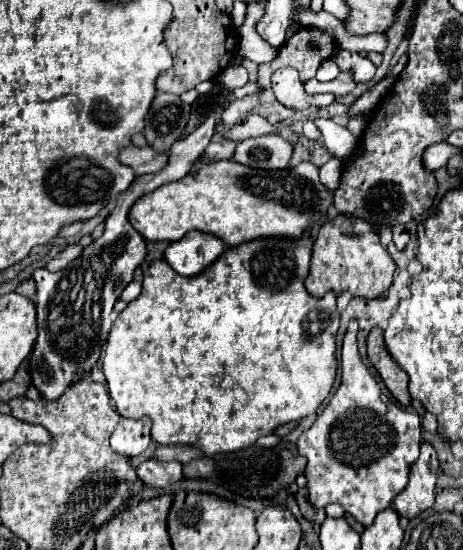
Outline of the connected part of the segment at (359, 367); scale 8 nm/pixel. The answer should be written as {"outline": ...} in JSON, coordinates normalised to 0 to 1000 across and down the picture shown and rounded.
{"outline":[[[756,584],[739,627],[739,656],[734,656],[739,696],[730,711],[717,718],[704,744],[695,747],[695,755],[683,762],[683,769],[644,798],[644,824],[665,835],[657,864],[665,871],[670,915],[683,925],[700,925],[713,915],[730,915],[769,947],[778,947],[786,958],[799,958],[808,940],[834,922],[842,922],[851,904],[881,882],[886,849],[907,827],[911,795],[907,795],[903,755],[864,744],[855,729],[825,718],[821,700],[799,682],[795,667],[782,660],[773,645],[769,605],[773,605],[773,587]]]}

